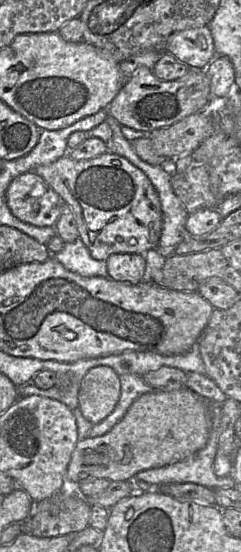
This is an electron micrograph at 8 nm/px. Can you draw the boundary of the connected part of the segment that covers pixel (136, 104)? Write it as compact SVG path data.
M141 65L124 82L118 94L111 101L108 107L108 114L122 126L151 132L155 129L170 126L189 115L201 112L209 104L209 90L209 80L205 69L189 69L189 72L182 78L163 81L158 79L146 66Z

